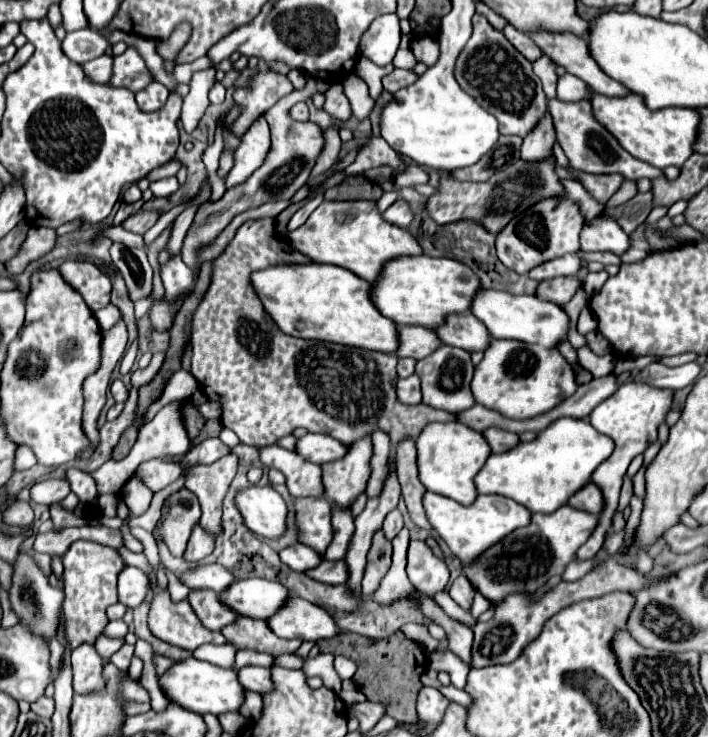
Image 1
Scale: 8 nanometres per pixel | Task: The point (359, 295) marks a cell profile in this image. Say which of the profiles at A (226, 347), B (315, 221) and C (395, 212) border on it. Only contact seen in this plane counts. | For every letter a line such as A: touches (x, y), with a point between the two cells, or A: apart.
A: touches (293, 335)
B: touches (345, 269)
C: apart

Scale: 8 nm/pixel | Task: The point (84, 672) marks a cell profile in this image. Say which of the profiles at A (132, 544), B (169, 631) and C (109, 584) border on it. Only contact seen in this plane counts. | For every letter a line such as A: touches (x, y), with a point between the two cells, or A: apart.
A: apart
B: apart
C: touches (81, 644)

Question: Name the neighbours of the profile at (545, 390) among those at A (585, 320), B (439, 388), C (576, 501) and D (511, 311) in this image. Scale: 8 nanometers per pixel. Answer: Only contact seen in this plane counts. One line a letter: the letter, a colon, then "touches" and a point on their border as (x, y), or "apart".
A: apart
B: touches (470, 387)
C: apart
D: touches (524, 341)

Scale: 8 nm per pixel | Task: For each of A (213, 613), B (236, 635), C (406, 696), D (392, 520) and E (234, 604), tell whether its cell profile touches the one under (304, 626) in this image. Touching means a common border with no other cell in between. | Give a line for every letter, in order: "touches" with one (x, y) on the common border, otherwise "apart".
A: apart
B: touches (278, 635)
C: touches (328, 638)
D: apart
E: touches (277, 608)

